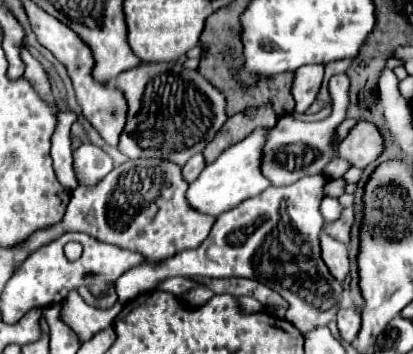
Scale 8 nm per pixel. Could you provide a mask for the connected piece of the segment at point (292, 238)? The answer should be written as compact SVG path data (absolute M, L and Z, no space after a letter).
M323 174L305 176L289 186L271 186L263 192L263 196L249 198L237 208L227 210L217 218L211 234L199 248L183 250L157 264L143 262L141 266L125 272L115 284L119 302L129 302L157 288L161 280L173 276L241 276L267 284L279 292L289 302L285 318L303 334L317 326L327 326L339 310L343 286L331 276L329 268L321 260L319 234L323 230L323 216L319 206L325 198L325 184L327 178Z

